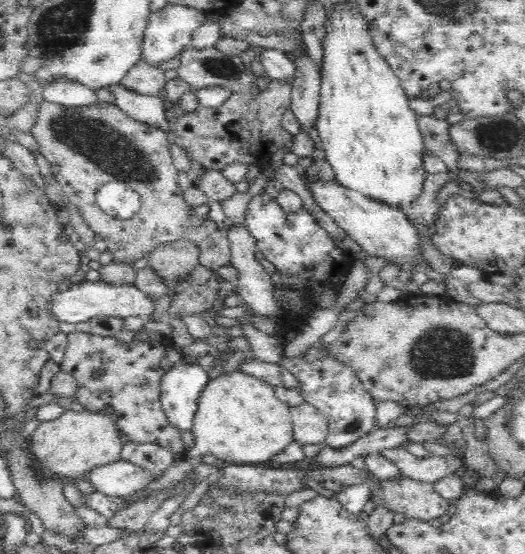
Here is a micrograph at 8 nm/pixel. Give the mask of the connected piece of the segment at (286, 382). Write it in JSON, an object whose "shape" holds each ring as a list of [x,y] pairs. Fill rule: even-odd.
{"shape":[[[253,357],[252,360],[240,365],[239,371],[243,374],[260,379],[273,388],[282,386],[289,389],[295,389],[302,397],[305,397],[303,384],[299,382],[291,371],[282,367],[279,363],[275,365],[273,365],[273,363],[263,363]]]}

